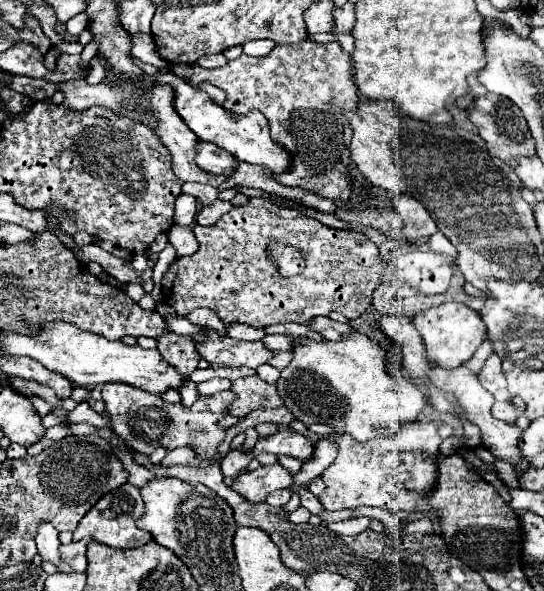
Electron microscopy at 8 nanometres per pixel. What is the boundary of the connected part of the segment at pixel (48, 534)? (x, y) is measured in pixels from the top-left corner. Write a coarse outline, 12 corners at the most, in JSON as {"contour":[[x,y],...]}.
{"contour":[[40,523],[36,545],[44,559],[70,573],[60,559],[60,539],[52,523]]}

